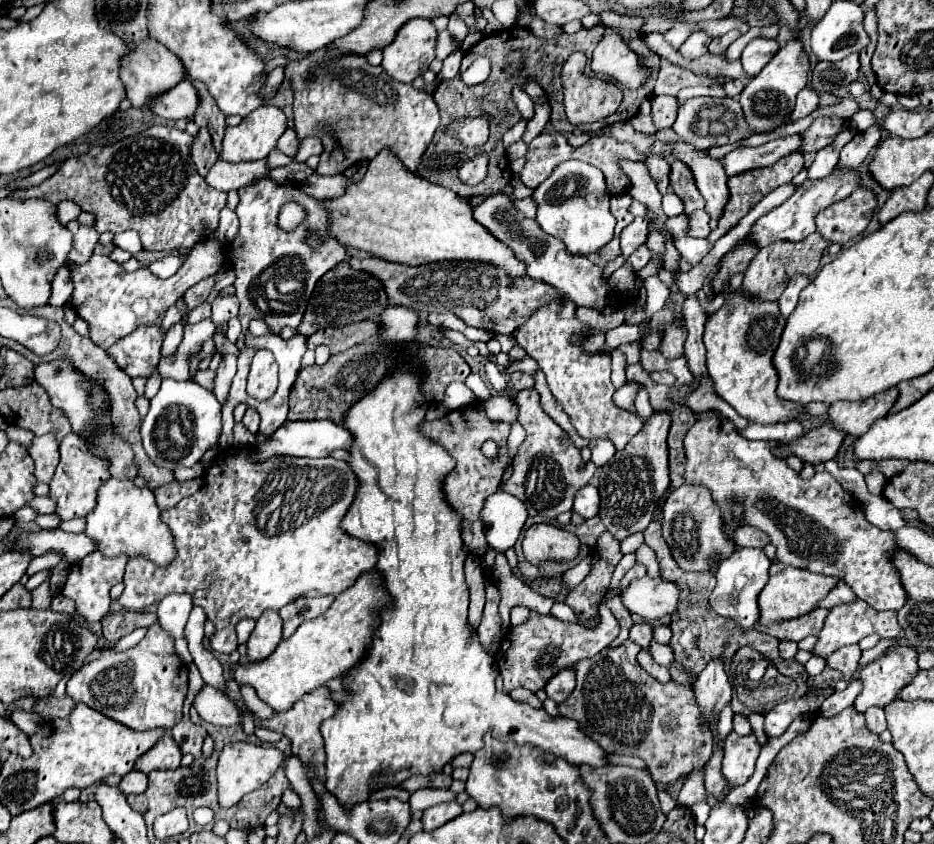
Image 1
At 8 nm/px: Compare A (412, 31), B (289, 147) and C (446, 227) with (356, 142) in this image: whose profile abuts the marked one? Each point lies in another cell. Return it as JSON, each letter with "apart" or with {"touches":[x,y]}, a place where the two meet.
{"A":{"touches":[393,76]},"B":{"touches":[296,133]},"C":{"touches":[398,158]}}

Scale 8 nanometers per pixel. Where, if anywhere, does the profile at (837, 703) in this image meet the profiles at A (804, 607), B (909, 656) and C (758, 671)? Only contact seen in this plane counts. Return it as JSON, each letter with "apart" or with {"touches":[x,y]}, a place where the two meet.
{"A":"apart","B":{"touches":[859,690]},"C":"apart"}

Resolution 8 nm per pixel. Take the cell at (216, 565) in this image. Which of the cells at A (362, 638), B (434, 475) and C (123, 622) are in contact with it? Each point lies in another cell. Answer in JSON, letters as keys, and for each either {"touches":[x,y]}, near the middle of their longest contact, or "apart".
{"A":{"touches":[353,583]},"B":{"touches":[347,511]},"C":{"touches":[136,610]}}

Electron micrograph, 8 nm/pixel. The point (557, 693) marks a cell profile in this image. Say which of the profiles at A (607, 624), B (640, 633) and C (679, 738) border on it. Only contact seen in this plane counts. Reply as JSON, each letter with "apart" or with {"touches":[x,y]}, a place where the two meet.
{"A":{"touches":[556,672]},"B":"apart","C":{"touches":[573,688]}}

